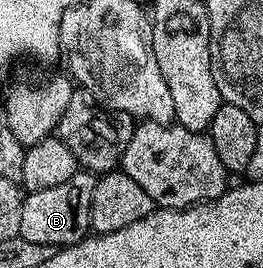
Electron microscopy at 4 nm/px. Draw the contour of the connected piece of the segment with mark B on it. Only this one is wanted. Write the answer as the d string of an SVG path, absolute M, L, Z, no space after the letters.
M77 170L76 176L66 185L55 186L54 189L28 191L24 195L22 205L22 221L19 238L34 241L34 245L46 245L63 249L89 238L92 231L92 198L96 188L97 176L83 170Z

